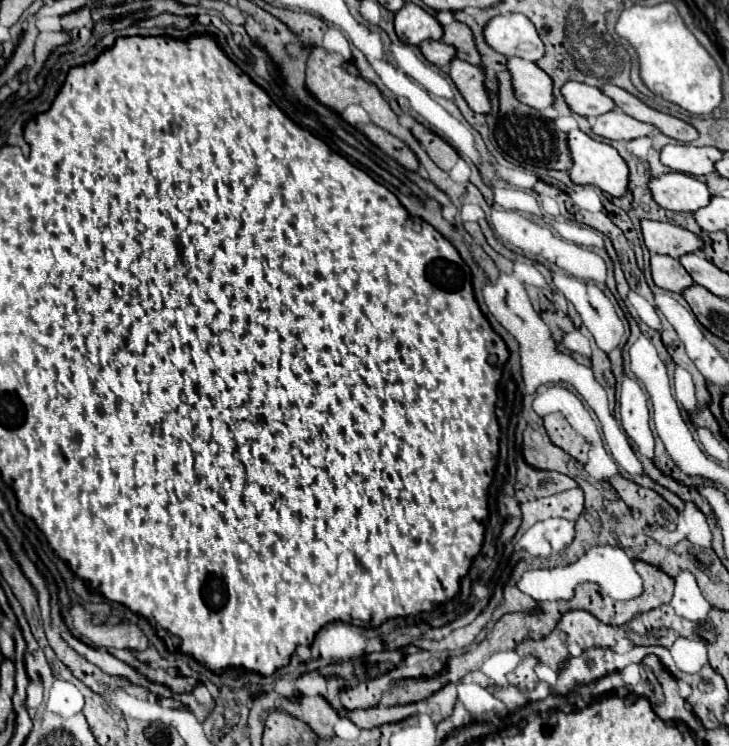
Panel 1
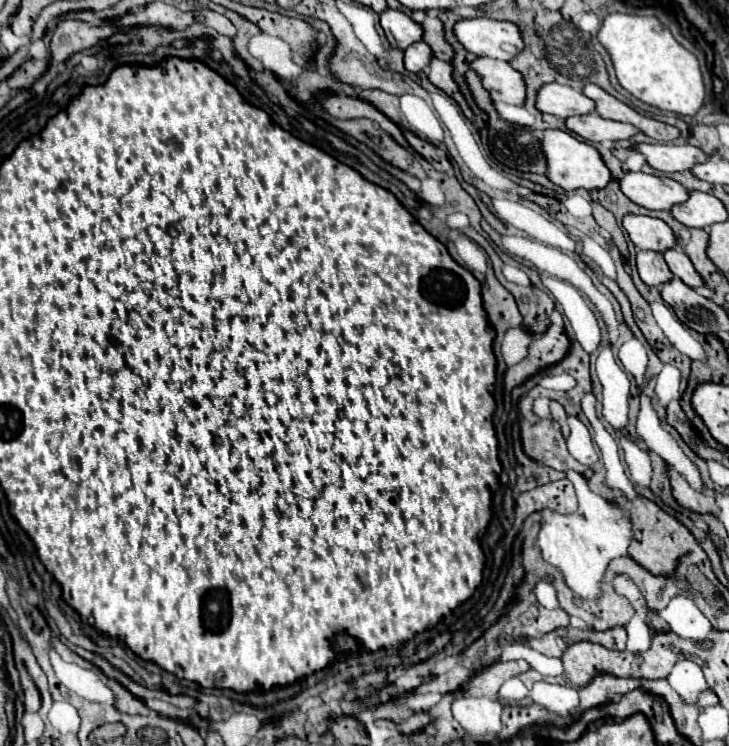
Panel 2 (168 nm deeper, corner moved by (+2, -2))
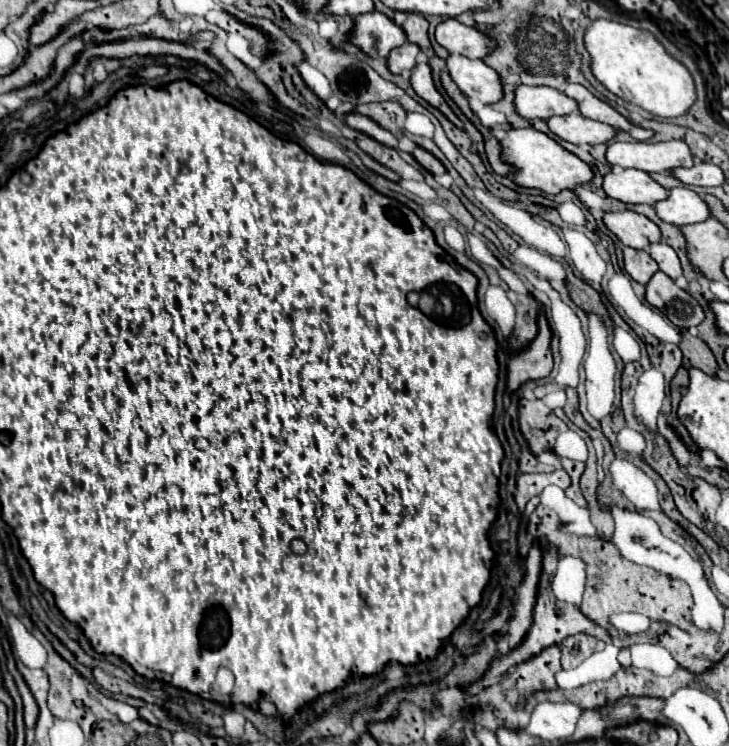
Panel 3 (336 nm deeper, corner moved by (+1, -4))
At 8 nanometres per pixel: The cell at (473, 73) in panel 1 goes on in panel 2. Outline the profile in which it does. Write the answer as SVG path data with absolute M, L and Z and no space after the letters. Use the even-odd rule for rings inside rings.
M431 58L427 80L429 80L433 86L437 86L439 90L443 90L447 96L451 96L451 98L459 104L459 108L461 108L461 112L465 114L467 120L473 120L473 112L469 110L469 106L467 106L465 98L461 96L457 84L453 82L451 72L453 72L453 68L451 68L449 62L443 62L443 60L437 60L437 58Z

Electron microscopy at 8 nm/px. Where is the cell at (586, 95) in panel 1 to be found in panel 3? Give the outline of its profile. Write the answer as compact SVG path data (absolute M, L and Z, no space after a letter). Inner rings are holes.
M524 86L516 88L516 112L528 120L542 118L548 120L552 116L572 114L576 112L576 100L564 96L564 92L550 86Z

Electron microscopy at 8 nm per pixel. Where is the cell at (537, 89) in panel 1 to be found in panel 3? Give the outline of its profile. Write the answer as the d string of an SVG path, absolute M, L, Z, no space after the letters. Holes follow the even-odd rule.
M450 54L446 66L450 70L452 80L470 100L494 104L496 100L504 98L500 74L488 64L484 64L484 60L472 60L460 54Z

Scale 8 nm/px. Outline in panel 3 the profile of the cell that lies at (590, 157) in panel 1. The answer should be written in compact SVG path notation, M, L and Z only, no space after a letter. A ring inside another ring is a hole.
M534 128L508 130L506 136L500 140L500 144L502 144L504 160L518 168L518 172L514 174L514 180L518 186L538 188L546 194L558 194L566 188L572 190L576 184L586 184L594 178L594 170L584 160L580 160L576 154L568 152L564 146L560 146L548 134L538 132Z

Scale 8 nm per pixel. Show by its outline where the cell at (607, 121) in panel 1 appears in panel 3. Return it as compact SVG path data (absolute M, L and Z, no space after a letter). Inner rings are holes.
M580 112L566 114L566 116L552 116L548 120L548 128L562 140L568 140L580 146L604 144L604 142L610 142L618 134L618 130L612 128L610 124L588 120L586 116L580 116Z

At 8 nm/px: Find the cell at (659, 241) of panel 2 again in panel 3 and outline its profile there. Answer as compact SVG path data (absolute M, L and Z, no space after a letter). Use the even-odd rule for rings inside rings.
M632 210L608 212L604 214L604 224L612 234L622 240L622 244L636 250L646 250L648 244L662 240L660 228L646 216L636 214Z

